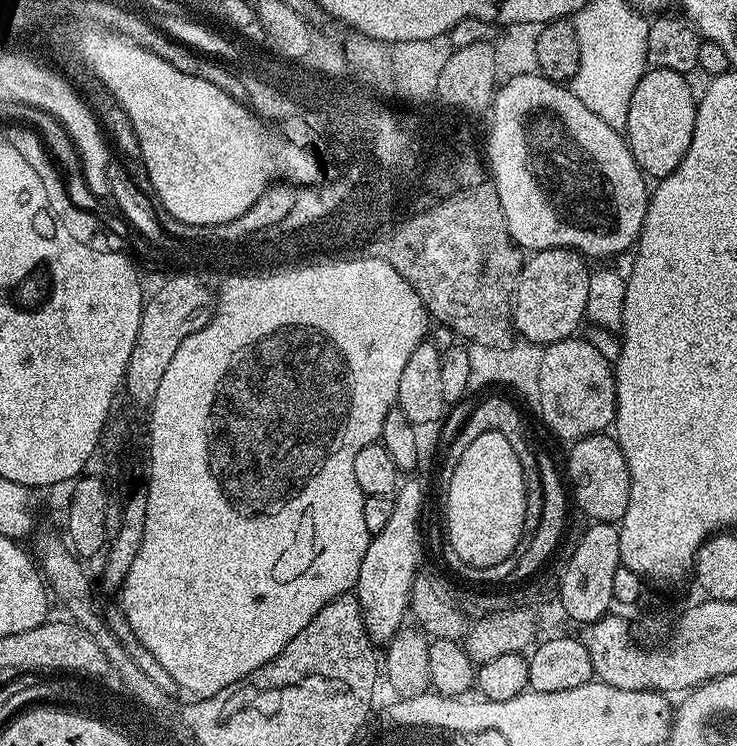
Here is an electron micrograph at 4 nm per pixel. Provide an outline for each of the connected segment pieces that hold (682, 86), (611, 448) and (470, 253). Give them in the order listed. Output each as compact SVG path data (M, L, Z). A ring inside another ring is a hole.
M649 67L638 86L634 86L626 139L628 149L645 177L663 178L670 175L682 162L686 150L690 150L698 96L695 91L692 93L688 80L687 75L674 70Z
M601 434L575 441L569 448L566 484L575 507L577 504L589 521L616 524L630 502L630 470L618 442L611 435Z
M480 182L464 190L409 220L401 219L400 232L383 240L381 249L418 286L418 298L430 298L429 317L440 316L476 340L507 347L508 335L514 330L512 295L526 256L506 230L506 218L491 183Z

